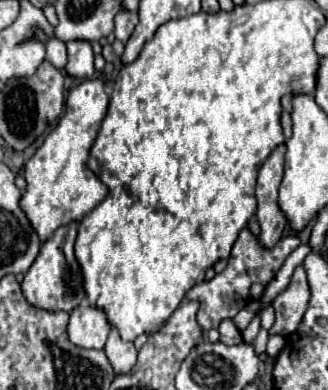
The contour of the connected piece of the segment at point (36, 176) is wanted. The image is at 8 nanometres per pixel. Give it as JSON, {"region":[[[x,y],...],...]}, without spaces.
{"region":[[[85,79],[67,97],[67,109],[59,125],[45,137],[43,145],[25,165],[27,189],[21,197],[21,209],[27,213],[33,229],[41,241],[47,241],[53,231],[71,221],[81,221],[95,205],[99,205],[109,189],[99,177],[87,167],[89,149],[97,137],[101,121],[105,119],[109,95],[99,79]]]}

